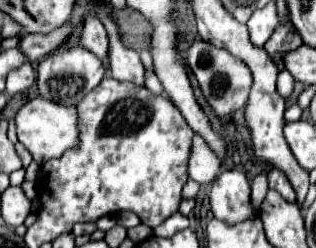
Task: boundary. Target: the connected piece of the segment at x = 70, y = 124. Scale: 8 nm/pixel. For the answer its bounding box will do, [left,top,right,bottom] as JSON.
[16,96,78,164]

